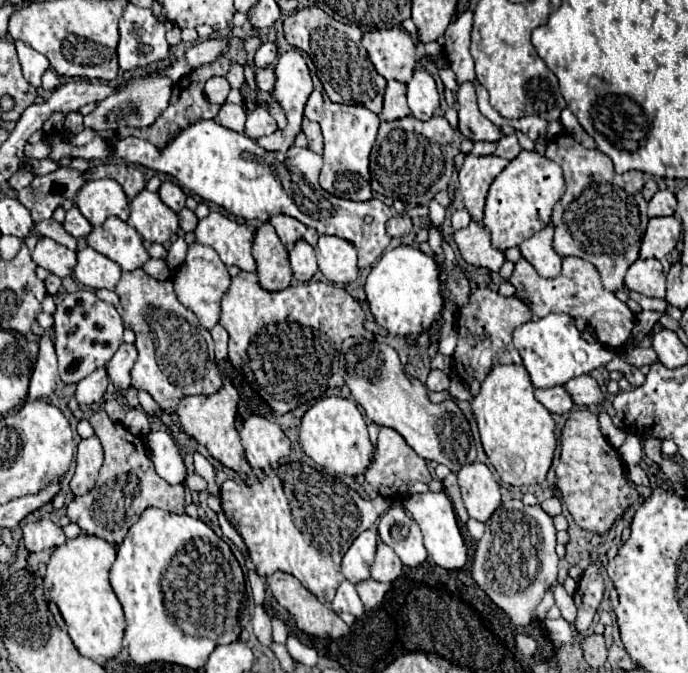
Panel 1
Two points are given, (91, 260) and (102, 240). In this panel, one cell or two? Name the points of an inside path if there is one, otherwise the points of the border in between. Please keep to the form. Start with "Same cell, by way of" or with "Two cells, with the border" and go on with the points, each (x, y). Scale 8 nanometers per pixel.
Two cells, with the border (85, 245), (92, 247), (98, 253), (102, 253), (108, 259), (115, 261), (123, 269), (123, 272)

